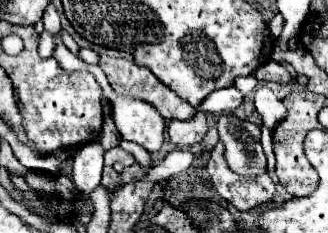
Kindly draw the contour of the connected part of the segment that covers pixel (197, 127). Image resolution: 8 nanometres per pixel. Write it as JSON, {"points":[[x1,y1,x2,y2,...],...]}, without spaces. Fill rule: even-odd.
{"points":[[198,112,194,118,184,120,184,122,172,120,168,126,168,136,170,136,170,142,178,148,200,144,206,136,206,116]]}

